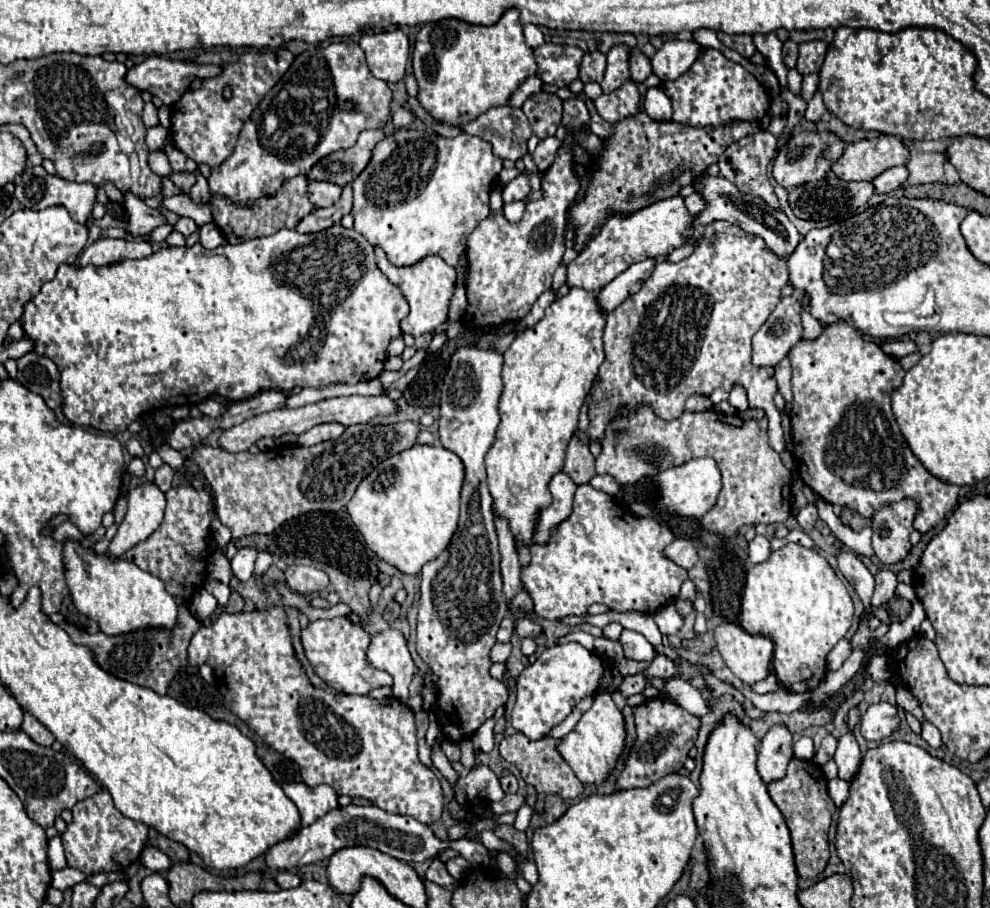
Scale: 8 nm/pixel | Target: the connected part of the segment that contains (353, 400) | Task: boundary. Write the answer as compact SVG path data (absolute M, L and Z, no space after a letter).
M385 394L381 396L339 396L339 398L327 398L327 400L319 400L301 408L293 408L293 410L271 410L265 414L257 414L237 426L227 428L221 438L219 438L219 446L225 448L227 452L243 452L247 450L251 444L255 444L257 440L271 436L271 438L279 438L287 432L291 434L301 434L307 432L309 428L323 424L323 422L339 422L343 426L351 426L351 424L365 424L369 422L369 418L373 416L389 416L397 410L395 402L391 398L387 398Z

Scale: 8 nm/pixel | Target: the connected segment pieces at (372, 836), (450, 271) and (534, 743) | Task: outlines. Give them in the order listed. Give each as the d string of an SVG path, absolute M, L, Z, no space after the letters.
M349 804L343 808L337 806L319 820L315 820L311 826L295 830L289 838L271 846L269 852L265 854L265 860L271 870L289 870L293 866L305 866L329 860L329 856L337 852L337 848L345 848L349 844L365 844L377 848L401 862L425 862L429 858L435 858L437 852L449 848L449 842L437 840L427 824L411 816L389 814L377 806Z
M375 248L375 256L377 256L379 270L389 278L389 282L393 282L403 292L403 296L409 304L409 314L401 320L401 332L411 334L415 338L421 334L427 334L427 332L433 334L447 320L449 300L455 292L455 282L457 282L455 268L449 266L439 256L427 256L421 262L417 262L413 266L405 266L405 268L393 266L381 248Z
M515 732L513 736L505 736L499 744L499 754L509 762L513 764L519 772L521 772L521 778L533 786L535 790L540 794L535 804L535 811L542 813L544 810L544 798L548 794L557 794L561 796L563 800L571 800L571 798L577 798L581 796L583 792L583 784L577 780L577 776L573 774L573 770L569 768L569 764L563 760L563 756L557 752L557 744L561 740L557 738L541 738L541 740L529 740L525 734L521 732Z

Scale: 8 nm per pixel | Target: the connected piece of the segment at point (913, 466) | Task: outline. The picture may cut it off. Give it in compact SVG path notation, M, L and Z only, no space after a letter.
M837 322L825 326L817 340L799 340L789 350L789 360L793 368L793 458L801 480L825 502L849 506L865 518L873 518L873 514L887 504L911 498L917 504L917 514L913 520L915 530L927 532L935 528L957 506L959 486L945 484L929 474L915 458L899 430L899 424L891 412L891 392L901 384L905 370L897 358L887 356L875 342L863 340L859 330L847 322Z

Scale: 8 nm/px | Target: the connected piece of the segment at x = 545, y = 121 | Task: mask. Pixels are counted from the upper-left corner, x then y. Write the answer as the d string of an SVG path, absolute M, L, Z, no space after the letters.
M539 92L537 96L531 96L521 108L529 118L529 126L537 138L553 136L561 124L563 100L557 94Z

